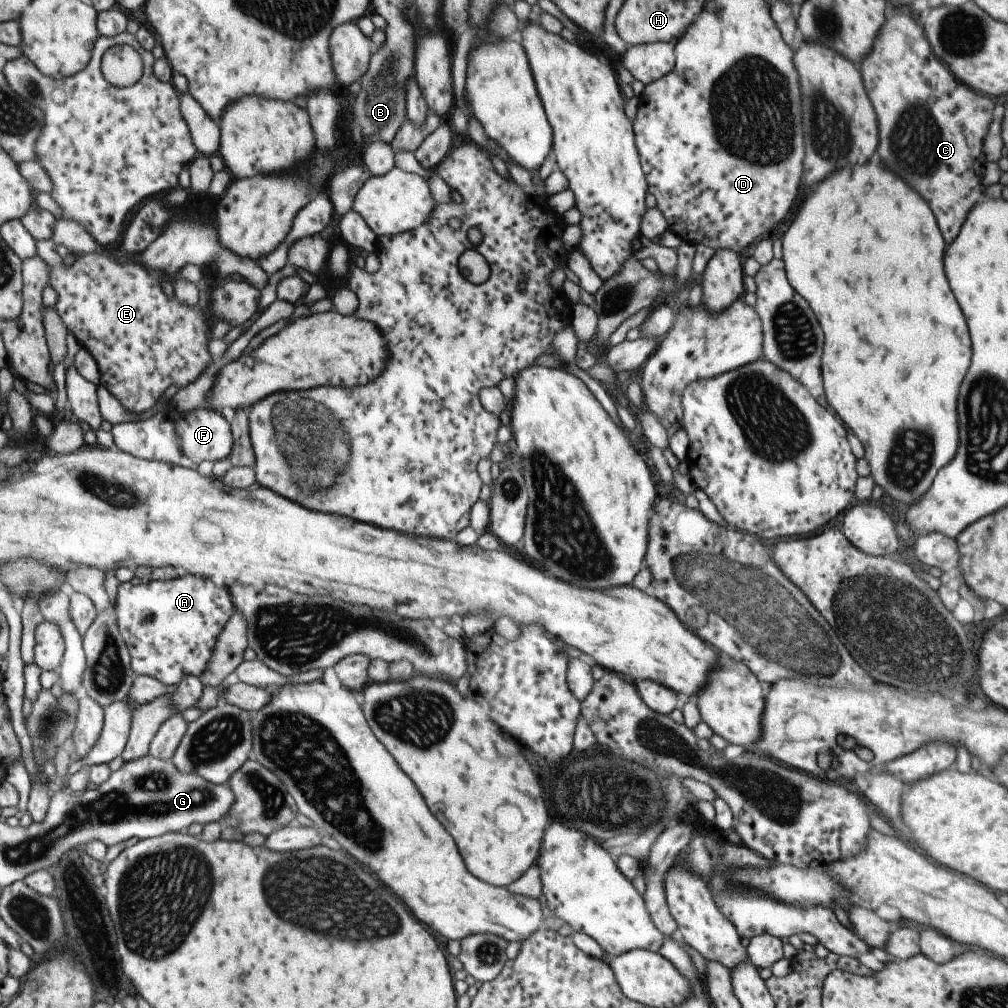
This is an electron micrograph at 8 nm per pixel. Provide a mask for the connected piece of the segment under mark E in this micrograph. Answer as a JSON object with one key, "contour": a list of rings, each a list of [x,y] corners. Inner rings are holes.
{"contour":[[[49,239],[35,244],[37,256],[49,268],[47,284],[57,294],[53,308],[65,324],[66,332],[73,334],[79,347],[85,348],[94,358],[102,385],[127,412],[147,412],[169,386],[181,389],[205,372],[213,359],[207,352],[211,324],[199,306],[185,306],[174,296],[163,294],[158,278],[149,274],[137,257],[129,261],[115,260],[115,254],[111,254],[114,247],[81,254],[71,265],[63,264],[55,247]]]}

